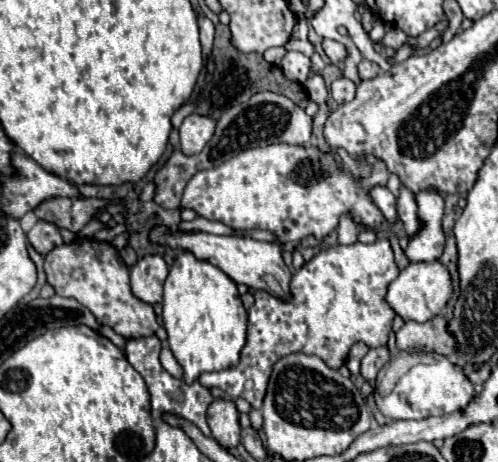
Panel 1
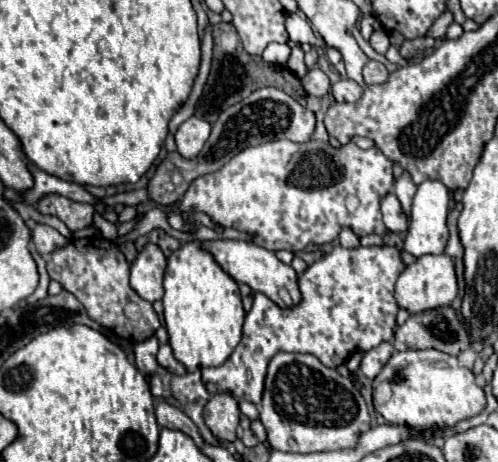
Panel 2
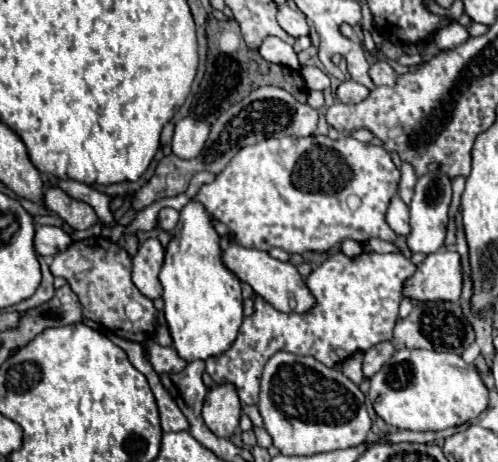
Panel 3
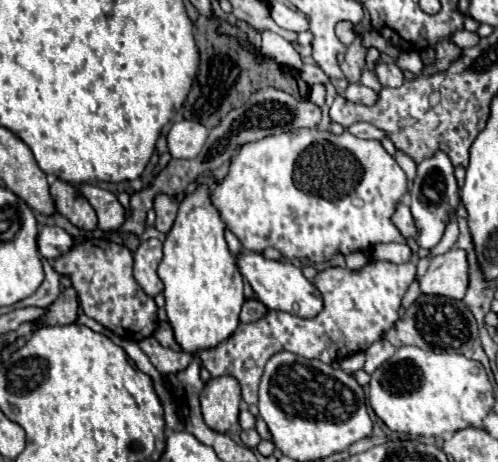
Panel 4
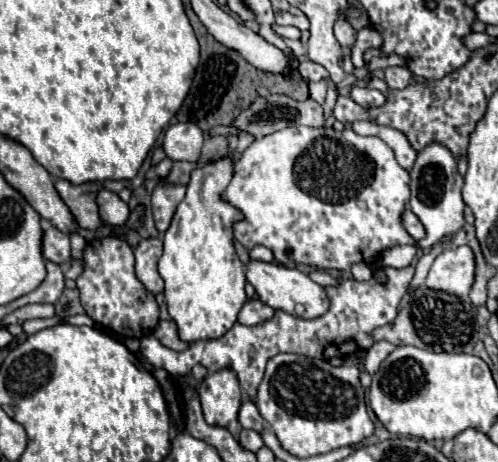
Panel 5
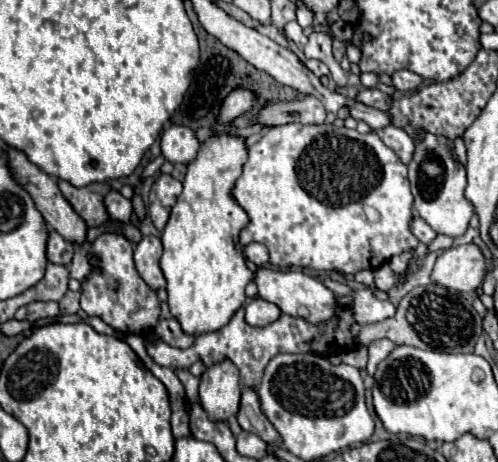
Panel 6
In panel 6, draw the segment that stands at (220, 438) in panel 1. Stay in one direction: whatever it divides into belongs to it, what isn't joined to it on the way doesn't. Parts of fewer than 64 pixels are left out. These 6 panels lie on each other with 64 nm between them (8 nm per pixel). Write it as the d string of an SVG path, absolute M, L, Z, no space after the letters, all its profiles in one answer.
M230 360L212 364L200 376L200 404L210 420L228 420L240 406L240 372Z

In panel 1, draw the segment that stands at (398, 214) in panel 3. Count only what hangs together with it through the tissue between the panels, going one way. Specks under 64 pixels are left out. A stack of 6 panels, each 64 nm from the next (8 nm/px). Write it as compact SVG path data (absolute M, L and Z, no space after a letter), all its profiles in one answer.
M374 186L370 194L372 194L376 206L382 210L384 220L386 220L388 224L394 224L394 222L398 220L398 212L396 212L396 196L394 196L388 188L384 188L384 186Z

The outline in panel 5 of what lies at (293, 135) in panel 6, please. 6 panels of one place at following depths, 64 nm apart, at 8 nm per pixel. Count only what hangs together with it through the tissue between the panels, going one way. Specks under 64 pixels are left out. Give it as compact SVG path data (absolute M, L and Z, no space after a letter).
M300 126L300 128L284 128L280 132L262 136L256 142L252 142L248 146L248 150L244 150L242 156L236 160L236 174L234 174L232 182L228 184L228 188L224 192L224 200L230 202L232 206L236 206L244 214L244 220L234 224L234 238L246 250L250 250L252 246L262 244L262 246L266 246L266 248L270 248L274 252L274 262L284 264L284 266L296 262L296 264L306 264L306 266L310 266L314 270L350 272L350 266L356 264L356 262L364 262L368 266L378 262L382 252L388 250L388 248L394 248L394 246L400 246L400 244L416 244L412 240L412 236L408 236L408 232L406 232L406 228L402 224L402 212L404 212L404 206L410 200L408 182L410 182L408 172L396 162L392 148L386 142L382 142L380 138L376 138L376 136L360 136L354 130L346 130L346 128L338 132L334 128L308 128L308 126Z

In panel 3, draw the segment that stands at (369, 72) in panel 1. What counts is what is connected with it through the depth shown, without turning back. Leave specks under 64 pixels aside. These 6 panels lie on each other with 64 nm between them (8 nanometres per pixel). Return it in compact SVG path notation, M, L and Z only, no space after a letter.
M376 62L370 66L370 78L376 86L392 86L392 84L396 84L398 74L394 72L394 68L388 62Z

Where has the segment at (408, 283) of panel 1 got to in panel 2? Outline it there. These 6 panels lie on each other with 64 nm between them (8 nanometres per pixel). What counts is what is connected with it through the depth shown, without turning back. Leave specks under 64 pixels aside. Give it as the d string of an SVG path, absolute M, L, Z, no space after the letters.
M448 254L420 256L416 264L408 266L396 282L398 306L410 310L412 314L432 310L438 306L448 306L454 302L456 294L458 294L458 280L456 280L456 270L454 270L454 258Z

